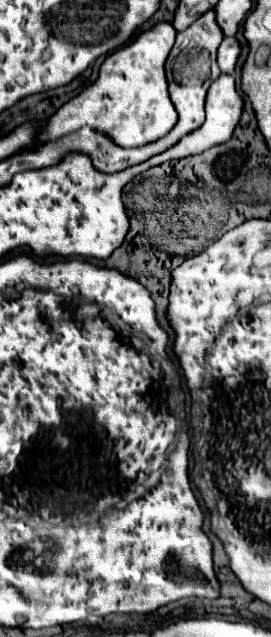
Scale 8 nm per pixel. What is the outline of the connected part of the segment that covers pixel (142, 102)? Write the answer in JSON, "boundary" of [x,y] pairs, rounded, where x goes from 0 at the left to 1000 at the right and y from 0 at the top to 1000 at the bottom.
{"boundary":[[[590,35],[554,47],[517,50],[480,69],[413,82],[384,94],[362,126],[332,132],[303,148],[214,170],[207,179],[133,204],[133,226],[111,226],[103,232],[118,235],[133,229],[155,229],[162,223],[192,223],[310,198],[369,210],[399,210],[413,223],[450,232],[509,232],[620,210],[657,188],[649,170],[620,151],[605,113],[605,97],[642,72],[642,60],[649,47],[635,44],[635,38]]]}

